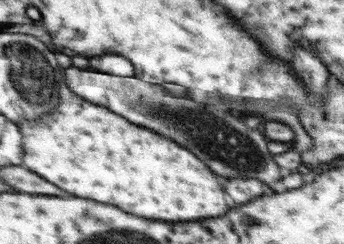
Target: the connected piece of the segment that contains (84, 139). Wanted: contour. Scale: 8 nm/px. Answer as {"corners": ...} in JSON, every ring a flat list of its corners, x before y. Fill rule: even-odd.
{"corners":[[67,82,61,84,61,93,62,106,49,114,48,120,21,125,25,133,24,166,80,198,114,204,144,218,194,222,228,214,232,206,226,188,192,150,132,124,106,106,80,98]]}

